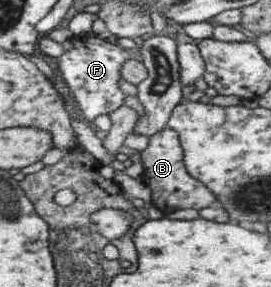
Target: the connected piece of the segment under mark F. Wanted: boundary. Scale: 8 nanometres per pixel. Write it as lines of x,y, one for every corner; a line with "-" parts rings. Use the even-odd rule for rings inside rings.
91,32
71,39
72,46
55,57
57,68
64,83
70,88
69,95
82,112
83,121
91,125
96,116
109,115
123,103
124,95
117,87
120,66
134,52
125,51
117,44
98,39

